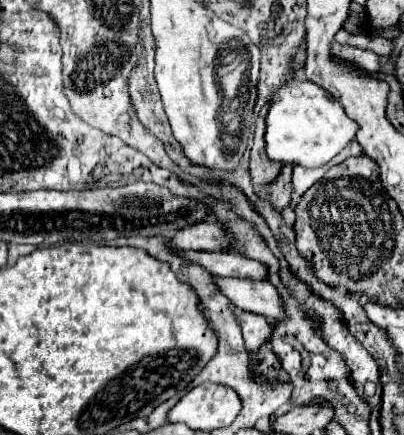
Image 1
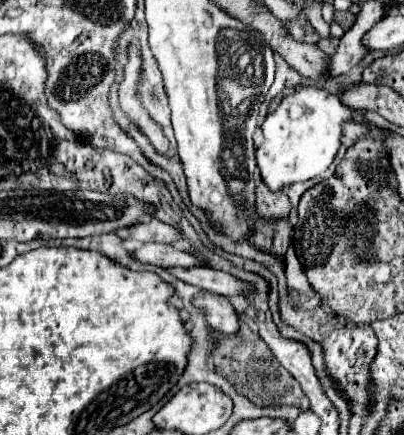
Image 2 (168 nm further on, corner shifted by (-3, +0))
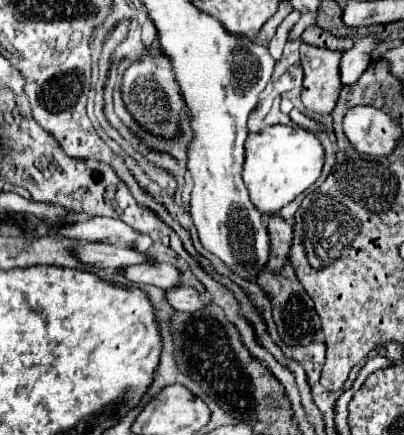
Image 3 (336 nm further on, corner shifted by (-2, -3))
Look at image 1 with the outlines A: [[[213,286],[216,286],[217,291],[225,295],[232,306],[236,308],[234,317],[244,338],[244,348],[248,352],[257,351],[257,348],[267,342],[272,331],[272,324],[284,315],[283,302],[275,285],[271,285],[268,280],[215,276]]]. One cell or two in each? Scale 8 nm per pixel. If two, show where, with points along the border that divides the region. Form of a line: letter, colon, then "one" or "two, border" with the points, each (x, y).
A: two, border (236, 309), (261, 314), (271, 324)

